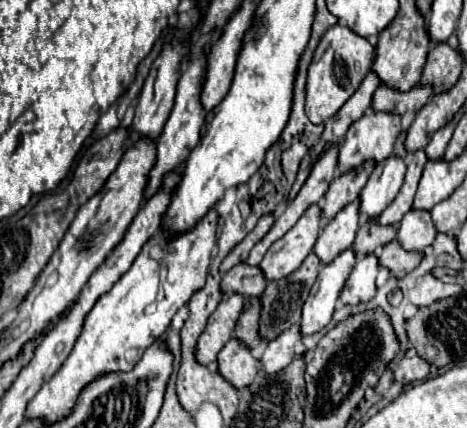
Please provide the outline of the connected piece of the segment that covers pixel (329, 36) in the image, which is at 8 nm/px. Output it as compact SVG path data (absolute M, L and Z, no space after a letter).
M333 25L323 39L319 41L319 47L313 55L313 61L307 71L307 105L305 113L311 123L325 123L329 117L333 117L343 103L357 91L363 77L369 73L371 63L375 59L373 45L365 39L355 35L349 27Z

